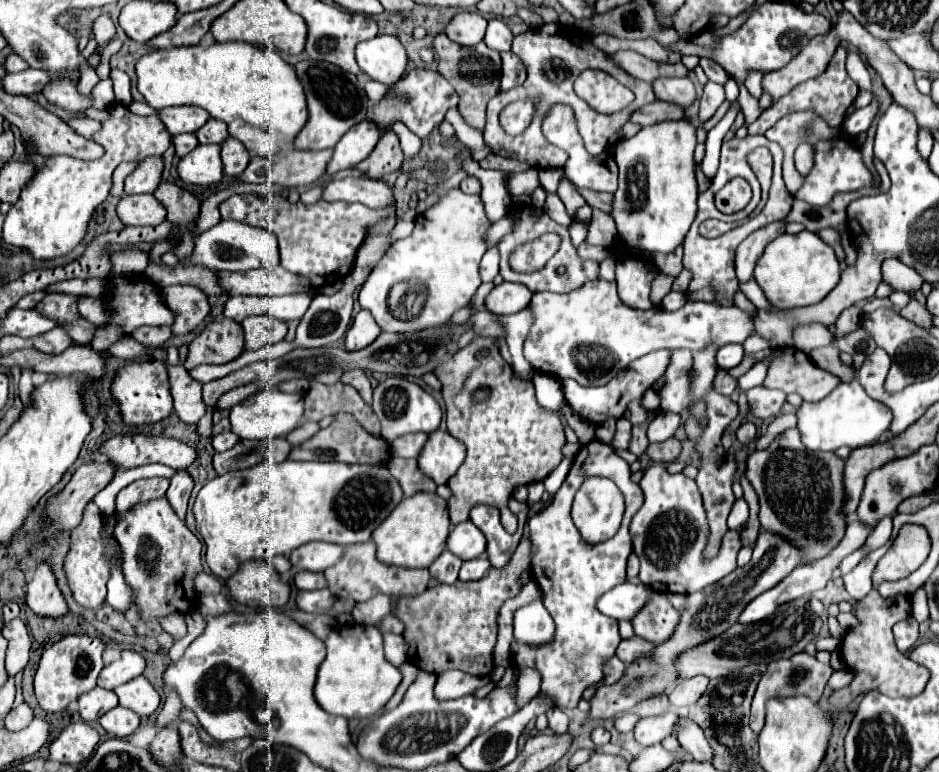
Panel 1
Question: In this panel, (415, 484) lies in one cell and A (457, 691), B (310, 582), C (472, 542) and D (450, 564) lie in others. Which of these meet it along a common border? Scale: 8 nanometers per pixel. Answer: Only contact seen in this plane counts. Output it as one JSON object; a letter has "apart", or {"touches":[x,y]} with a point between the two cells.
{"A":"apart","B":"apart","C":"apart","D":"apart"}

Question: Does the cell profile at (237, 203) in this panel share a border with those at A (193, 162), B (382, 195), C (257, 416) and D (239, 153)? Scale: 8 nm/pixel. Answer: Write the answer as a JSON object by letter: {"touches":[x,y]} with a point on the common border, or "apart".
{"A":"apart","B":{"touches":[358,203]},"C":"apart","D":"apart"}

